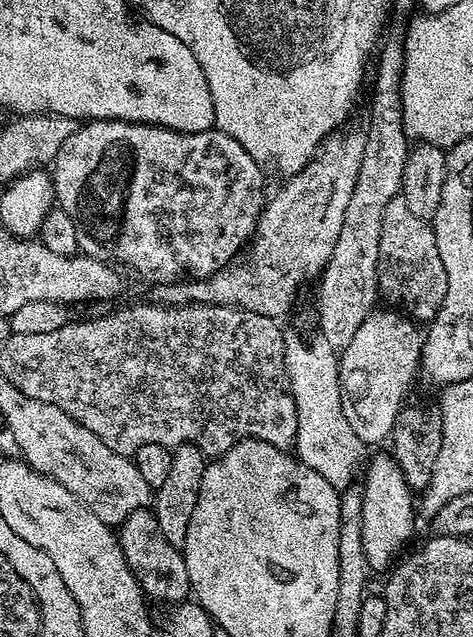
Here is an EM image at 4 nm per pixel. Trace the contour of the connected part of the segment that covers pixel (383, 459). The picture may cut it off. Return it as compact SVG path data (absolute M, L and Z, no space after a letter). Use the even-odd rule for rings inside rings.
M392 455L377 456L370 462L369 469L365 472L365 484L363 483L361 488L363 502L361 533L363 550L367 554L369 567L374 573L383 571L385 567L388 569L402 555L401 547L412 538L413 496L415 496L414 489L407 486Z

